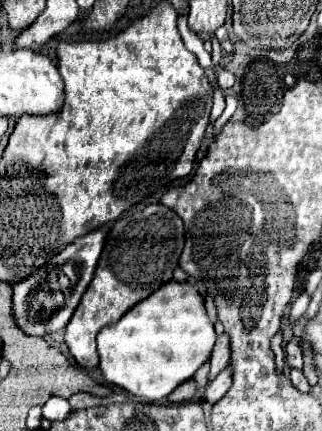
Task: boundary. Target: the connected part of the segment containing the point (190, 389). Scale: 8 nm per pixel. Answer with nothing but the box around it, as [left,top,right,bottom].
[169,379,197,403]

